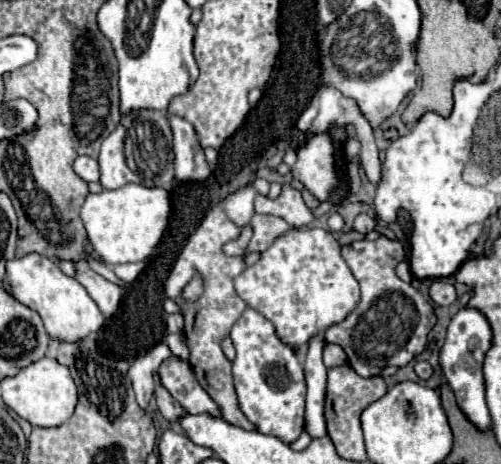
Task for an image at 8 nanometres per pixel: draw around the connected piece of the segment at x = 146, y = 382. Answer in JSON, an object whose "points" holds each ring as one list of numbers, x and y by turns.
{"points":[[167,343,155,345,147,355,135,359,135,363,129,367,129,379,133,383,133,391,137,395,137,403,147,409,151,395,155,391,155,375,159,373,159,365,171,357,171,351]]}

